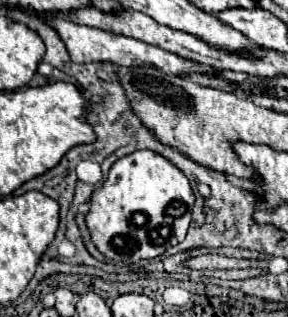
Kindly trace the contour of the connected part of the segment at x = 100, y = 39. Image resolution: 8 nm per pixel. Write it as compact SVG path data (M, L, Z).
M55 17L55 21L47 21L47 25L51 25L61 41L65 43L69 57L73 63L93 63L93 61L109 61L113 65L121 65L121 67L139 67L139 65L149 65L155 67L163 73L173 73L173 75L201 75L207 73L205 65L199 65L195 61L183 59L179 55L167 53L155 45L147 45L141 41L135 41L131 37L125 35L115 35L109 31L101 31L101 29L93 29L93 27L85 27L85 25L77 25L73 21L69 21L67 17Z

